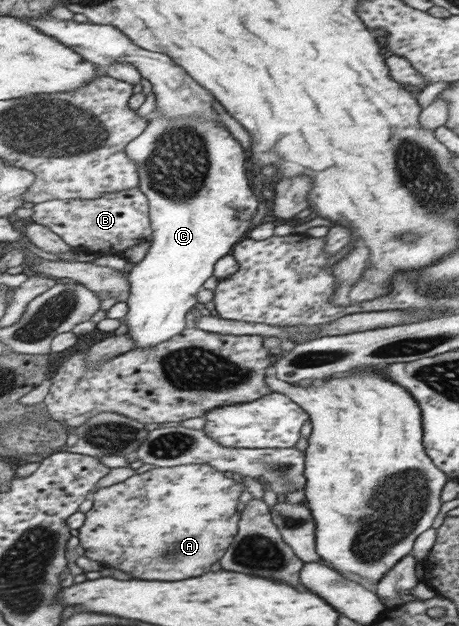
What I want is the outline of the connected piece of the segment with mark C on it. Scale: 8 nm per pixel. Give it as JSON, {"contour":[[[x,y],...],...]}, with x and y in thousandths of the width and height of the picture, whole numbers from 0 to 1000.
{"contour":[[[336,184],[327,188],[322,208],[277,233],[277,246],[301,264],[307,288],[303,299],[320,312],[329,326],[329,356],[336,374],[331,374],[329,380],[331,391],[322,398],[316,411],[296,420],[279,438],[285,465],[281,478],[275,482],[281,494],[270,510],[277,511],[281,521],[281,530],[277,532],[290,540],[290,545],[296,545],[292,558],[320,558],[346,551],[351,546],[370,545],[375,538],[381,538],[405,526],[405,518],[410,518],[405,514],[405,505],[423,492],[423,486],[431,486],[427,470],[449,454],[449,447],[466,441],[466,425],[471,425],[471,420],[492,411],[492,406],[501,407],[501,403],[508,403],[510,393],[516,393],[523,383],[536,382],[536,374],[549,364],[549,351],[553,351],[553,345],[562,339],[562,326],[566,323],[562,323],[562,313],[549,304],[545,288],[540,288],[540,278],[536,278],[536,240],[505,217],[505,211],[497,204],[479,201],[475,195],[462,195],[462,192],[449,192],[444,195],[444,192],[436,192],[436,187],[410,187],[405,192],[397,192],[392,185],[366,188],[362,185]]]}

